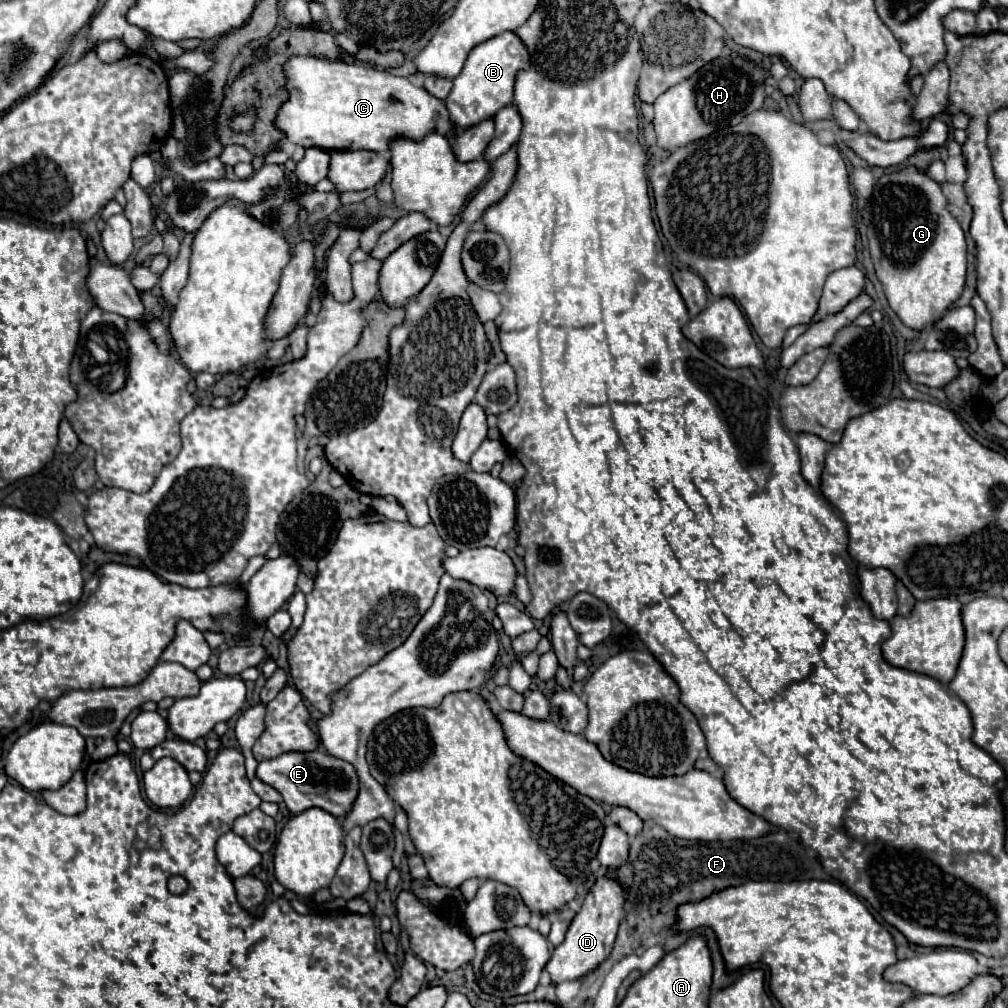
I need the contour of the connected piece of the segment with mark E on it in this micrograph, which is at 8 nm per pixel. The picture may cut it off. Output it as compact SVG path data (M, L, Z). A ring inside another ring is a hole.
M323 748L311 752L285 752L281 758L263 760L257 766L257 778L273 786L285 800L291 814L301 814L309 808L323 808L335 818L347 816L359 794L359 776L353 764L327 754Z

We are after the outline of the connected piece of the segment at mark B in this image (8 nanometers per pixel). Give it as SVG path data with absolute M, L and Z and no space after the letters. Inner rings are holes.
M503 32L479 46L475 46L461 70L453 80L453 88L445 98L449 118L457 130L471 128L487 118L493 118L501 108L513 104L513 84L515 74L529 66L529 54L523 42L513 32Z

